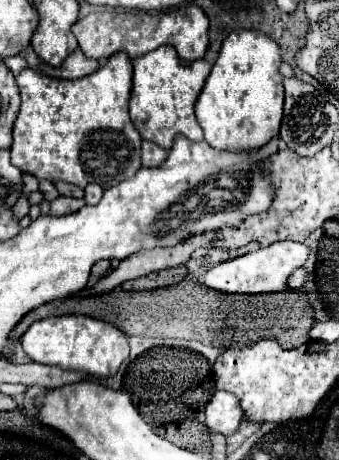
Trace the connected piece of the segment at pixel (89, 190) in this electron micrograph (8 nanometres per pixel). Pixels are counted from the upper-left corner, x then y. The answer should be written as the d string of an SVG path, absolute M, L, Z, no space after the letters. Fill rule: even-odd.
M90 183L90 185L84 189L84 201L86 201L88 205L98 203L100 197L102 197L102 187L100 187L98 183Z

